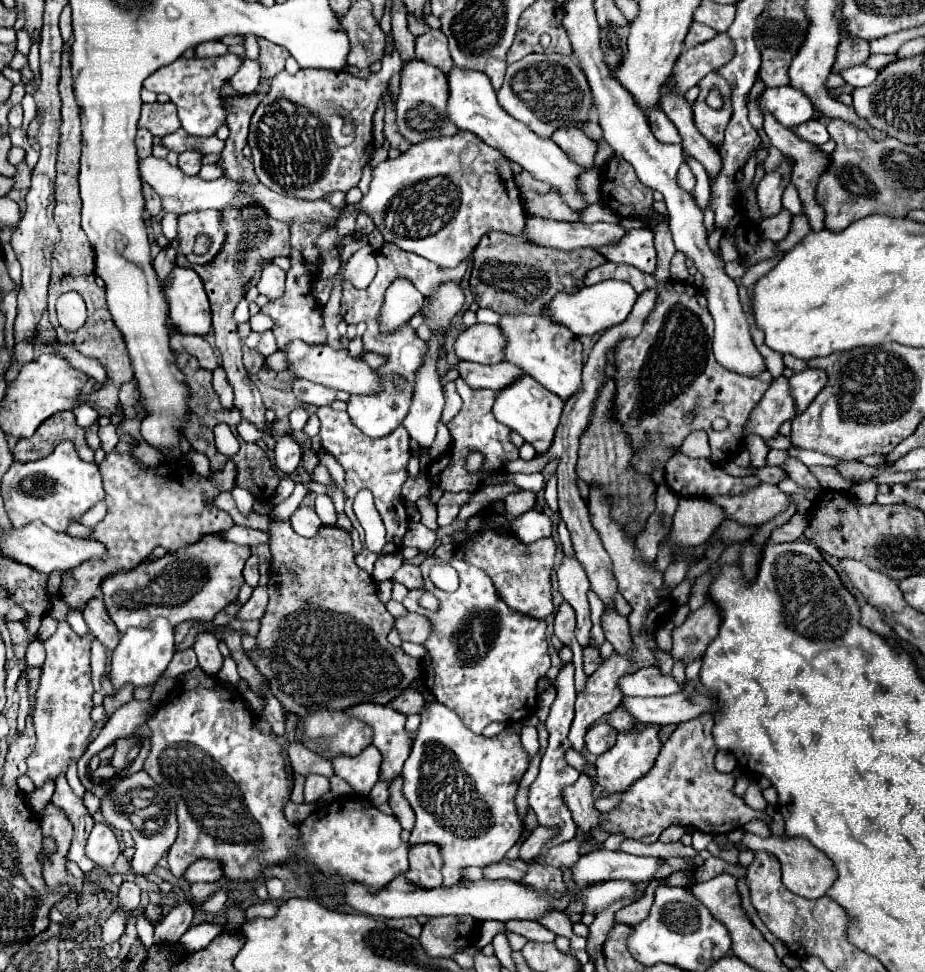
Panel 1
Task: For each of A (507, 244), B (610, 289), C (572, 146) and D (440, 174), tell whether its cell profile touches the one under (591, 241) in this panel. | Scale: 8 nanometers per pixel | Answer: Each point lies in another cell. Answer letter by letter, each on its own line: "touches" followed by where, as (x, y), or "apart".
A: touches (555, 247)
B: apart
C: apart
D: touches (524, 224)

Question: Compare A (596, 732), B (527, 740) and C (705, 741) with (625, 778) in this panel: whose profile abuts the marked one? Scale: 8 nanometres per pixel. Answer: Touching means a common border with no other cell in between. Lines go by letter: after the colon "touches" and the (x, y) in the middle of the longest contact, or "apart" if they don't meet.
A: touches (609, 747)
B: apart
C: touches (647, 771)

